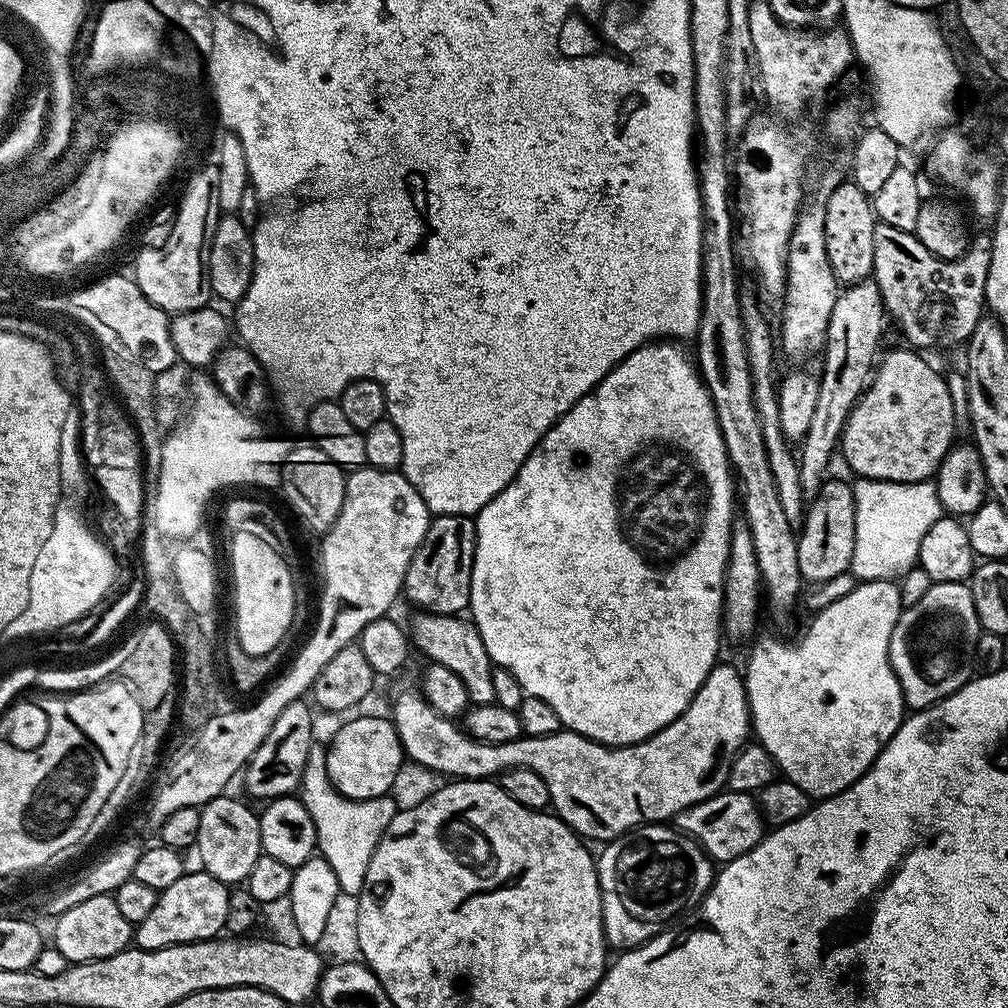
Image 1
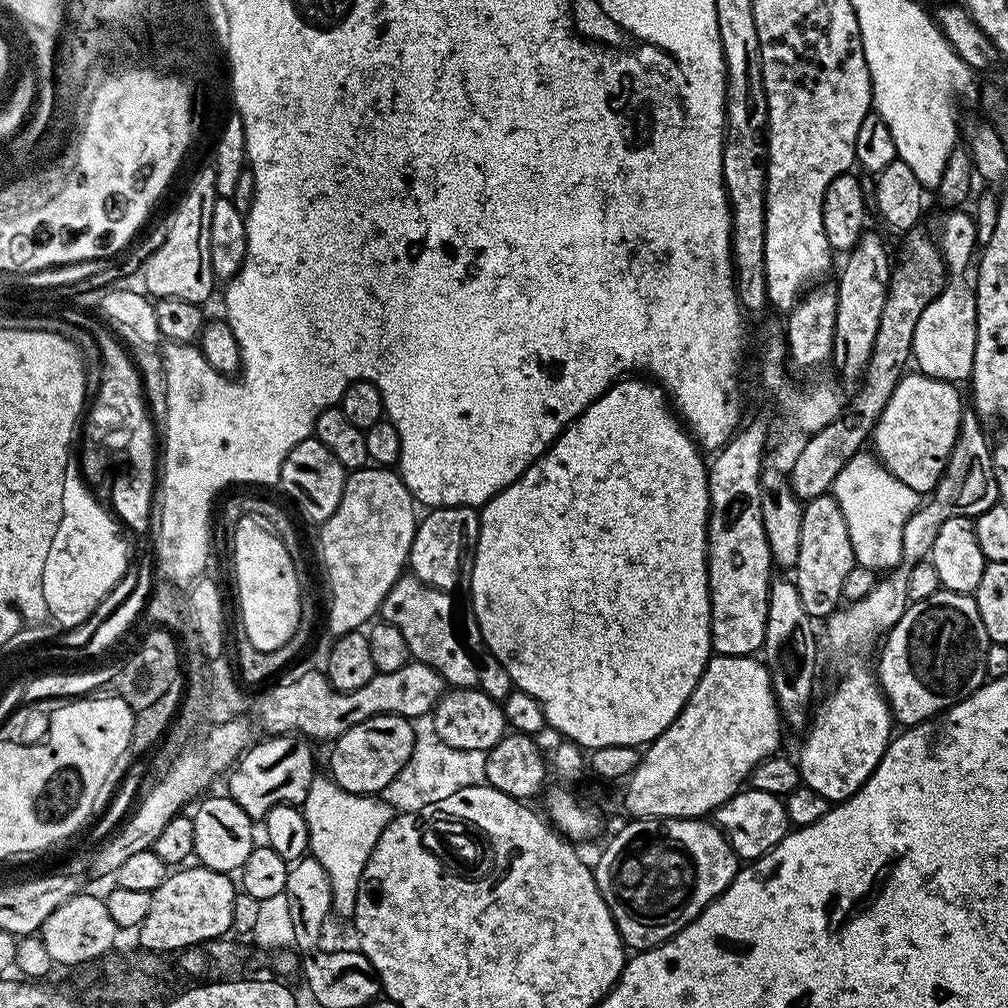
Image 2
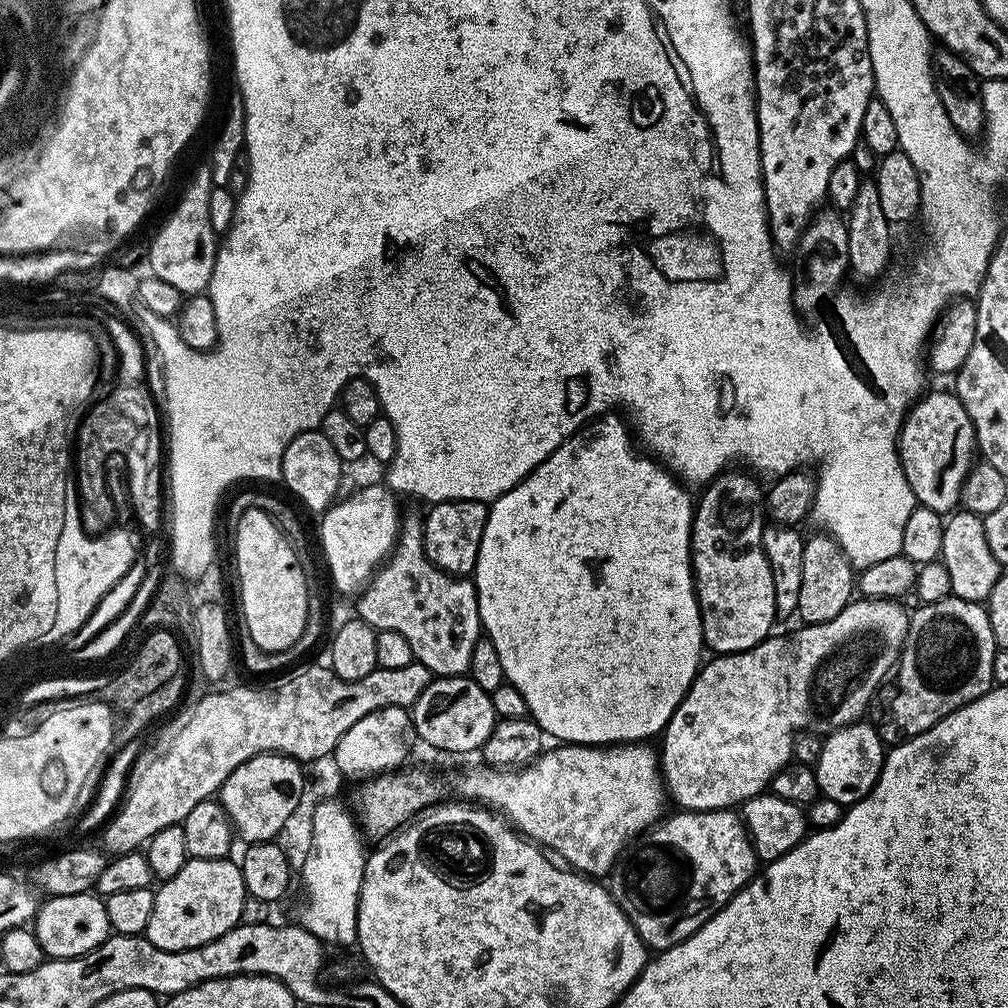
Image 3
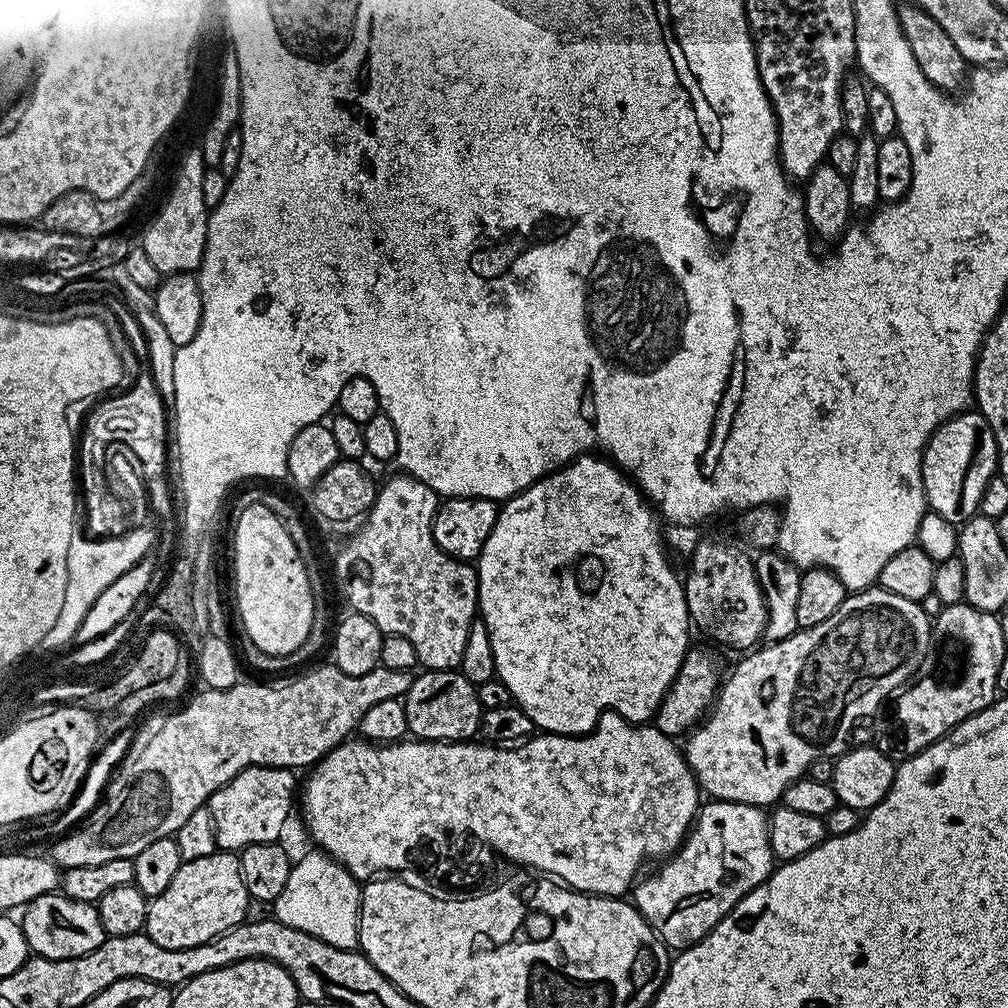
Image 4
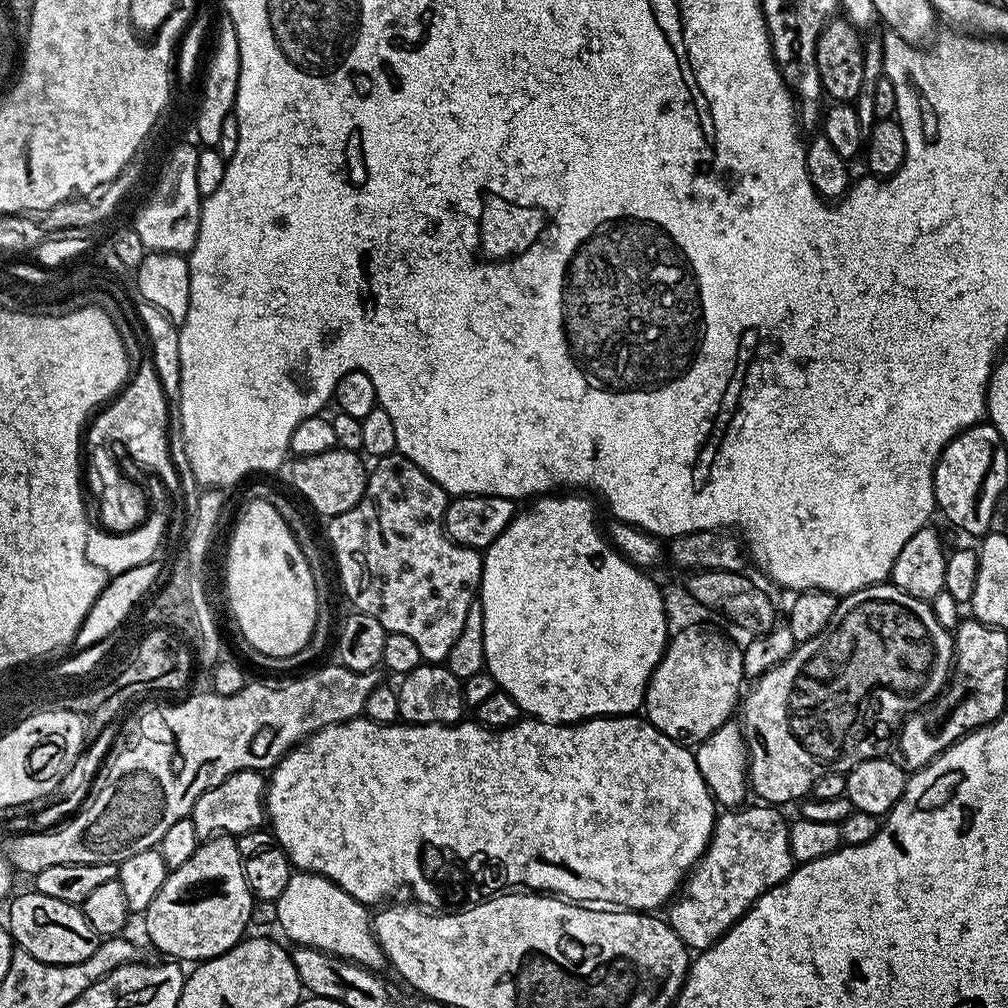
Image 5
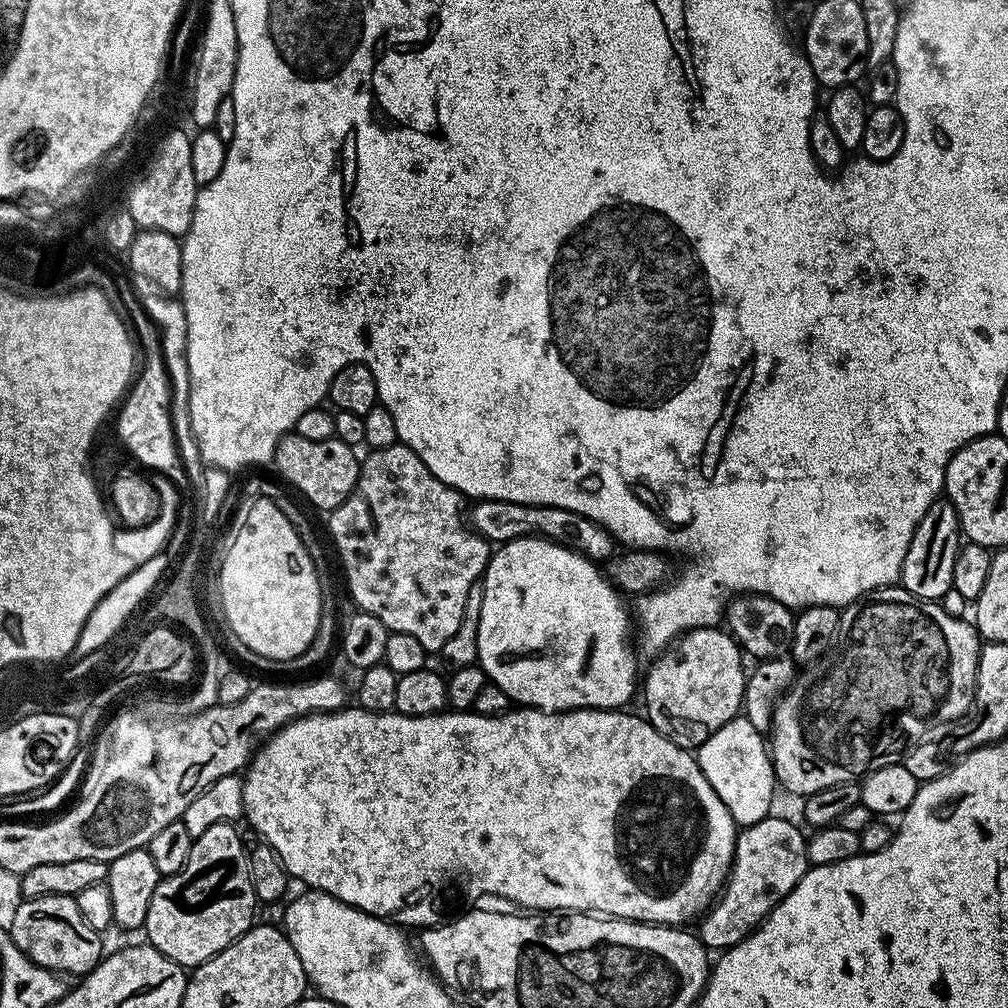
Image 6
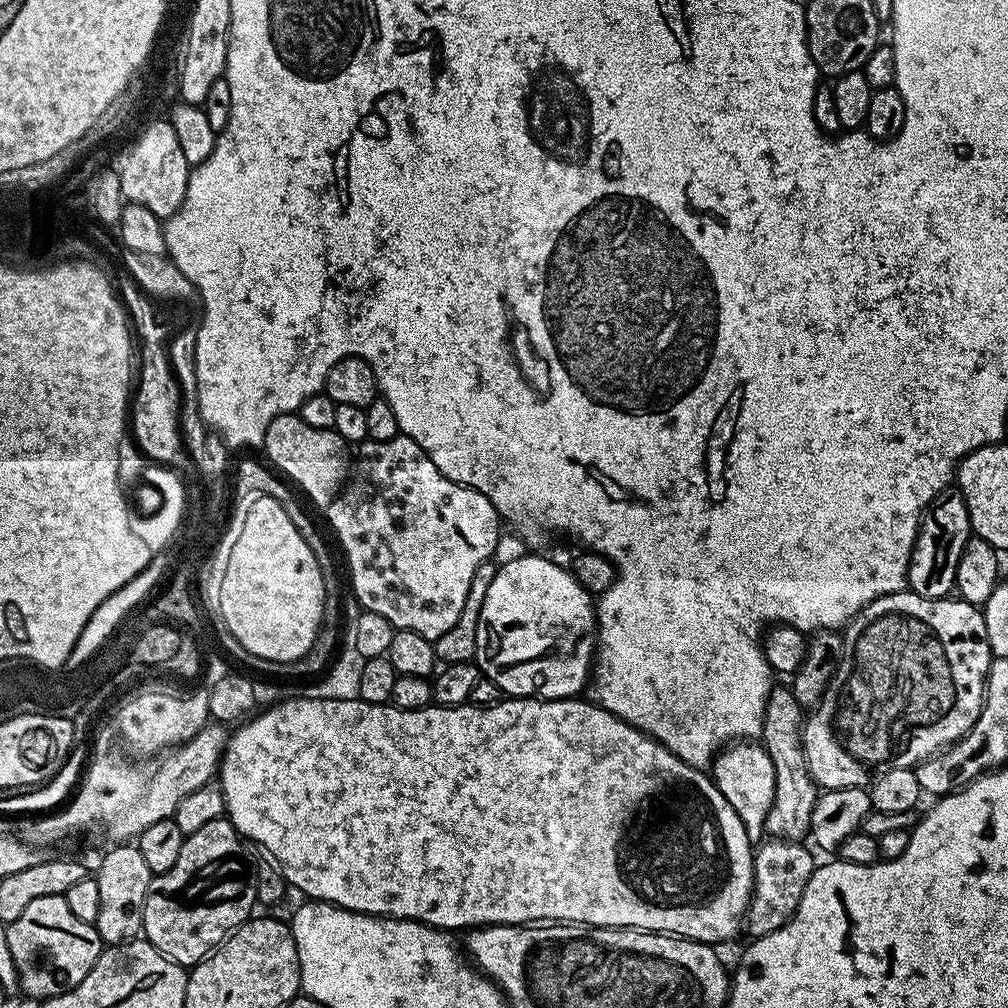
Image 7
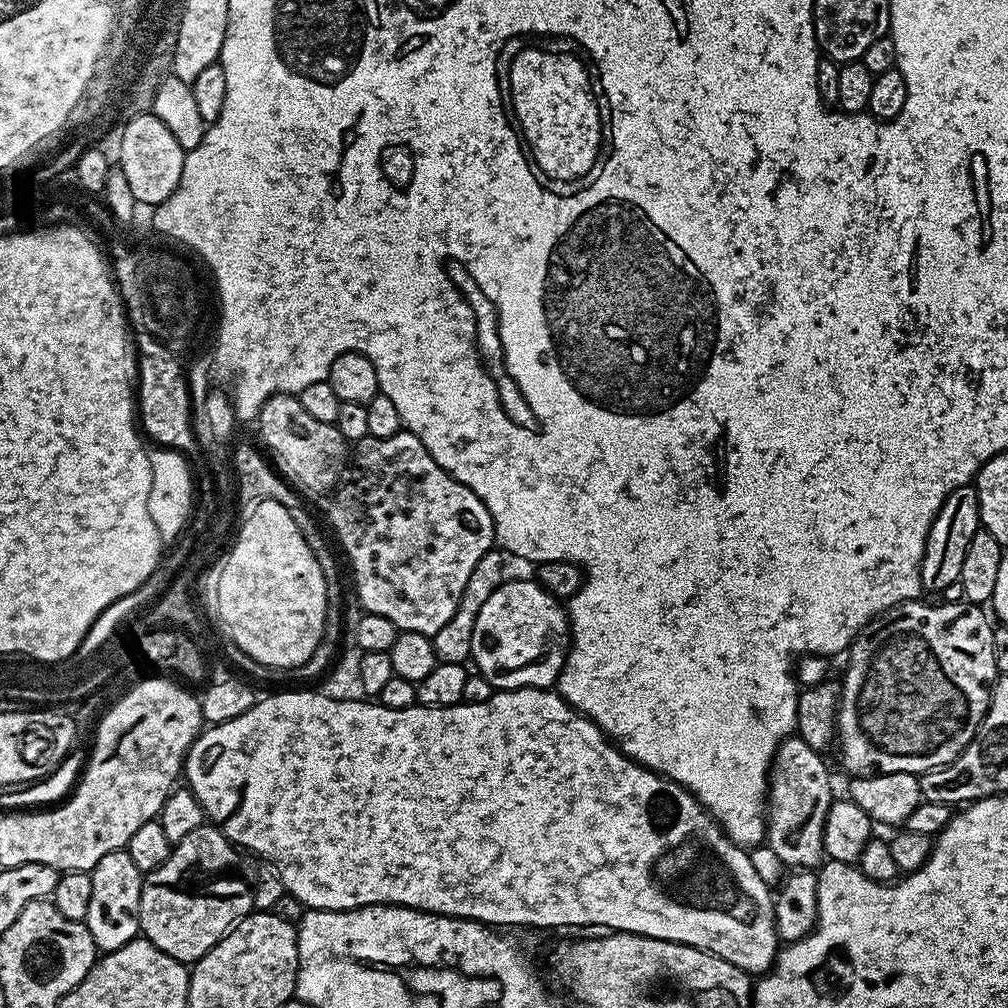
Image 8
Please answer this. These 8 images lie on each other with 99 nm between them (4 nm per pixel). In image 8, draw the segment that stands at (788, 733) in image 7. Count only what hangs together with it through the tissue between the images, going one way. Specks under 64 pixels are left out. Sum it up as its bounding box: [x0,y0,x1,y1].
[766,734,834,870]

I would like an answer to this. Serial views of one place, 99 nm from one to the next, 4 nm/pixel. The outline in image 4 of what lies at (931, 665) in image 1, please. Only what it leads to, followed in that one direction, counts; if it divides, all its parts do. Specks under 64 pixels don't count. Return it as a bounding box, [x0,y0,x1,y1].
[895,602,1006,758]

